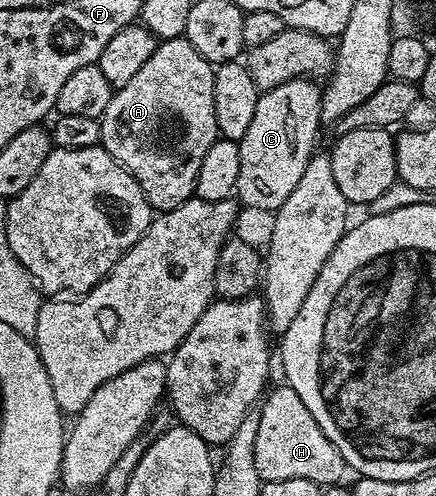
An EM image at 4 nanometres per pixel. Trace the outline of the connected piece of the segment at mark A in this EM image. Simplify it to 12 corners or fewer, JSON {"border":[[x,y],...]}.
{"border":[[159,41],[101,145],[155,211],[195,197],[220,135],[215,67]]}

